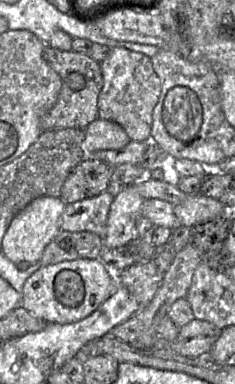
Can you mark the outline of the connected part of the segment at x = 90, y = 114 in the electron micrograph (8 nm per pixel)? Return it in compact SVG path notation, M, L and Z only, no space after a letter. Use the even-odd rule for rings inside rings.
M45 44L43 58L60 76L61 89L55 105L42 117L42 131L64 128L83 129L98 119L98 98L103 88L100 62L87 54L62 51Z

